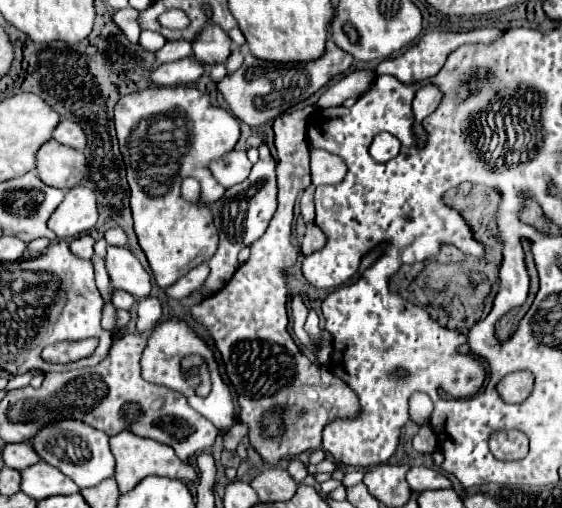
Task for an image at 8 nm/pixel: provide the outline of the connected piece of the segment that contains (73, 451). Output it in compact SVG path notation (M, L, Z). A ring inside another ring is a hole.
M73 418L49 422L49 426L43 426L37 436L29 438L27 444L31 444L33 450L37 450L41 460L61 470L79 488L95 486L101 480L113 476L115 460L109 450L109 436L101 430L95 430L93 426L85 426L85 422L77 422Z

